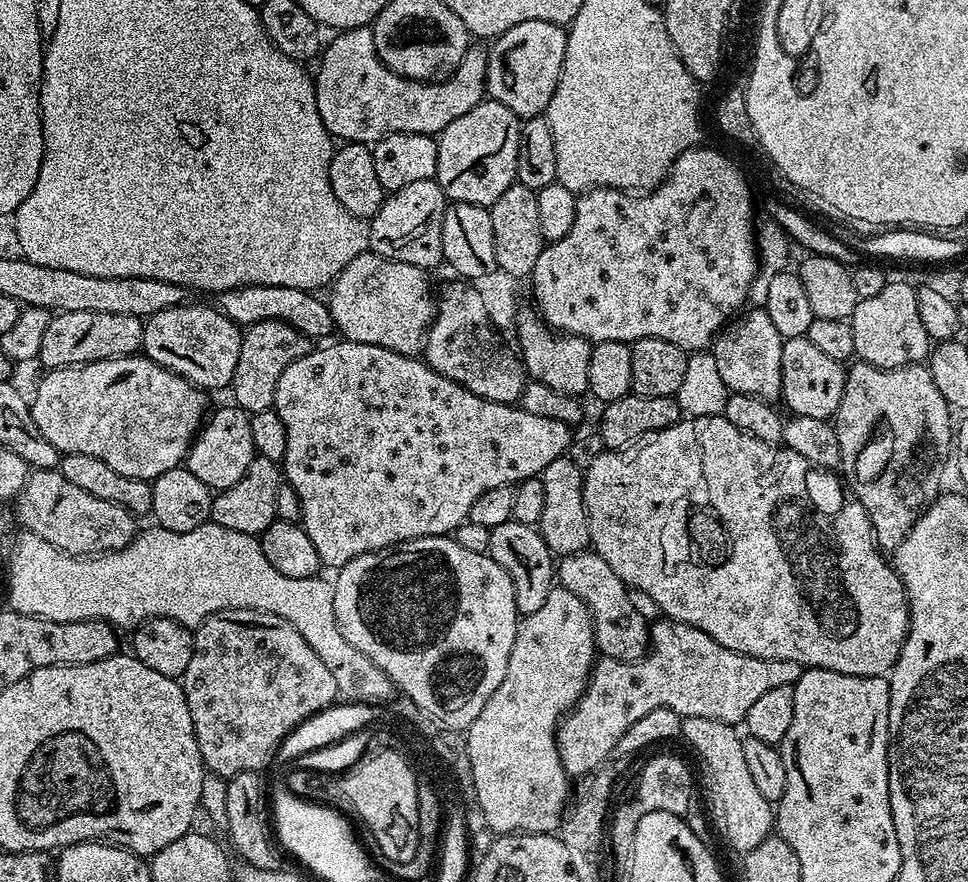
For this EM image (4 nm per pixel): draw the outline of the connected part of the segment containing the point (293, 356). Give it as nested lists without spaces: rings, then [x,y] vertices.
[[[267,320],[247,325],[240,337],[238,350],[238,366],[234,366],[234,378],[230,385],[230,393],[235,407],[246,413],[267,412],[274,405],[274,394],[278,386],[278,378],[282,378],[282,370],[290,366],[290,362],[298,362],[306,353],[312,351],[313,341],[303,336],[294,326],[277,320]]]

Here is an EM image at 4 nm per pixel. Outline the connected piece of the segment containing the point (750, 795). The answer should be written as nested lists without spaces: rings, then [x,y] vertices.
[[[683,717],[680,730],[682,740],[692,747],[694,755],[700,759],[700,768],[704,771],[704,800],[708,803],[708,812],[712,815],[712,824],[716,832],[733,848],[737,854],[754,850],[758,842],[774,832],[773,801],[762,798],[756,783],[746,766],[742,755],[742,736],[733,725],[718,722],[714,718]]]

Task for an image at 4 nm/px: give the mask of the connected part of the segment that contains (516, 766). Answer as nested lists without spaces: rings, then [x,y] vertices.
[[[554,586],[550,594],[546,594],[546,602],[542,602],[537,612],[523,617],[517,623],[514,650],[510,650],[510,662],[506,662],[506,678],[502,678],[498,690],[486,698],[482,714],[478,714],[478,718],[474,718],[466,730],[469,770],[472,772],[470,788],[472,792],[476,791],[474,804],[486,816],[492,833],[552,834],[559,829],[570,804],[570,777],[558,754],[556,729],[579,702],[597,659],[598,649],[588,607],[582,598],[578,598],[578,594],[570,594],[570,590]]]

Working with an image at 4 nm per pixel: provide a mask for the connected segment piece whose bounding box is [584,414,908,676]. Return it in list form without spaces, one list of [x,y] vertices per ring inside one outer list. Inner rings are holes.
[[[722,414],[719,416],[682,418],[677,424],[670,426],[666,430],[658,430],[657,432],[646,434],[641,440],[637,440],[635,444],[627,448],[606,450],[602,454],[598,454],[598,458],[594,458],[594,462],[590,462],[590,466],[584,473],[584,505],[586,506],[588,525],[590,526],[590,538],[592,539],[591,551],[600,555],[607,565],[614,570],[614,573],[618,574],[618,578],[622,578],[622,582],[628,585],[629,589],[637,588],[642,590],[642,594],[650,594],[650,598],[654,598],[654,602],[658,602],[661,613],[667,619],[689,624],[706,634],[710,634],[710,638],[714,638],[714,642],[726,646],[726,650],[734,650],[738,654],[746,654],[754,658],[798,662],[801,669],[825,668],[826,670],[834,670],[838,674],[850,674],[851,676],[884,676],[891,673],[892,668],[896,664],[896,659],[900,657],[904,640],[908,636],[908,596],[904,593],[900,575],[896,572],[893,576],[796,576],[796,518],[792,518],[792,514],[796,516],[796,500],[798,500],[798,494],[802,494],[802,490],[804,490],[803,485],[806,483],[806,474],[809,469],[809,462],[802,455],[785,446],[773,447],[771,444],[762,442],[758,438],[738,430],[738,426],[734,426],[734,422],[730,422]]]

